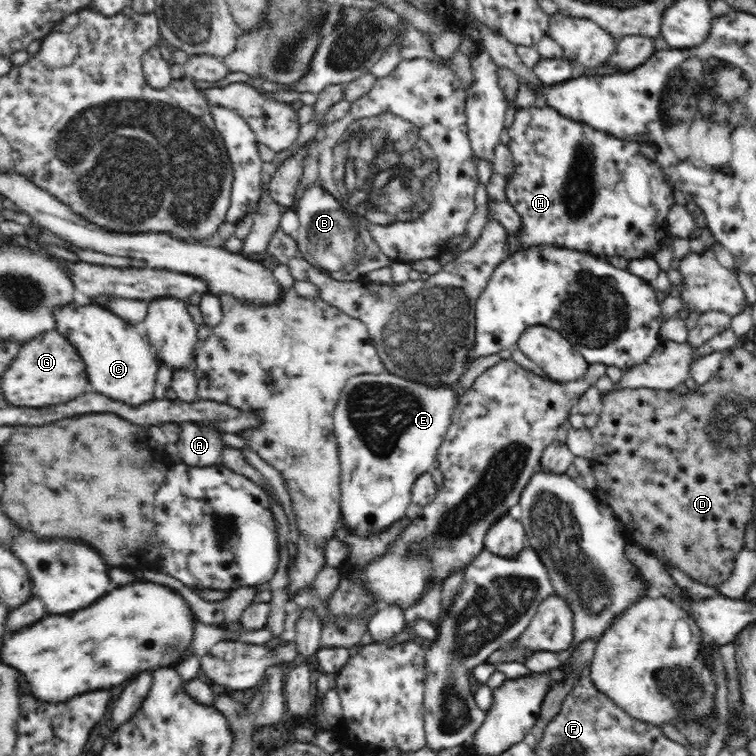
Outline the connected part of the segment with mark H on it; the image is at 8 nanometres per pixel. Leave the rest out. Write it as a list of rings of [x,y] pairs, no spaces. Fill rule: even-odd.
[[[536,105],[524,107],[515,112],[514,121],[509,127],[510,141],[507,143],[514,161],[514,174],[507,180],[506,197],[507,202],[514,208],[514,211],[520,216],[522,221],[522,232],[520,238],[508,235],[508,248],[510,251],[520,249],[521,247],[531,247],[538,245],[550,245],[555,247],[570,248],[580,252],[590,252],[598,257],[612,257],[619,255],[628,261],[633,259],[653,259],[656,252],[664,246],[664,238],[670,235],[667,227],[667,218],[670,208],[676,204],[674,201],[674,188],[670,179],[664,174],[664,171],[656,162],[648,160],[642,154],[642,144],[632,142],[631,140],[620,140],[610,134],[604,134],[587,124],[574,122],[559,112],[548,106]]]

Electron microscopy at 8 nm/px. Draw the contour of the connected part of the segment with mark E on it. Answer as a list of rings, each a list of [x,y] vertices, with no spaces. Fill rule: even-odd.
[[[386,370],[347,380],[333,412],[333,427],[341,466],[341,522],[350,533],[369,537],[406,517],[412,485],[436,462],[458,403],[455,384],[432,386]]]

